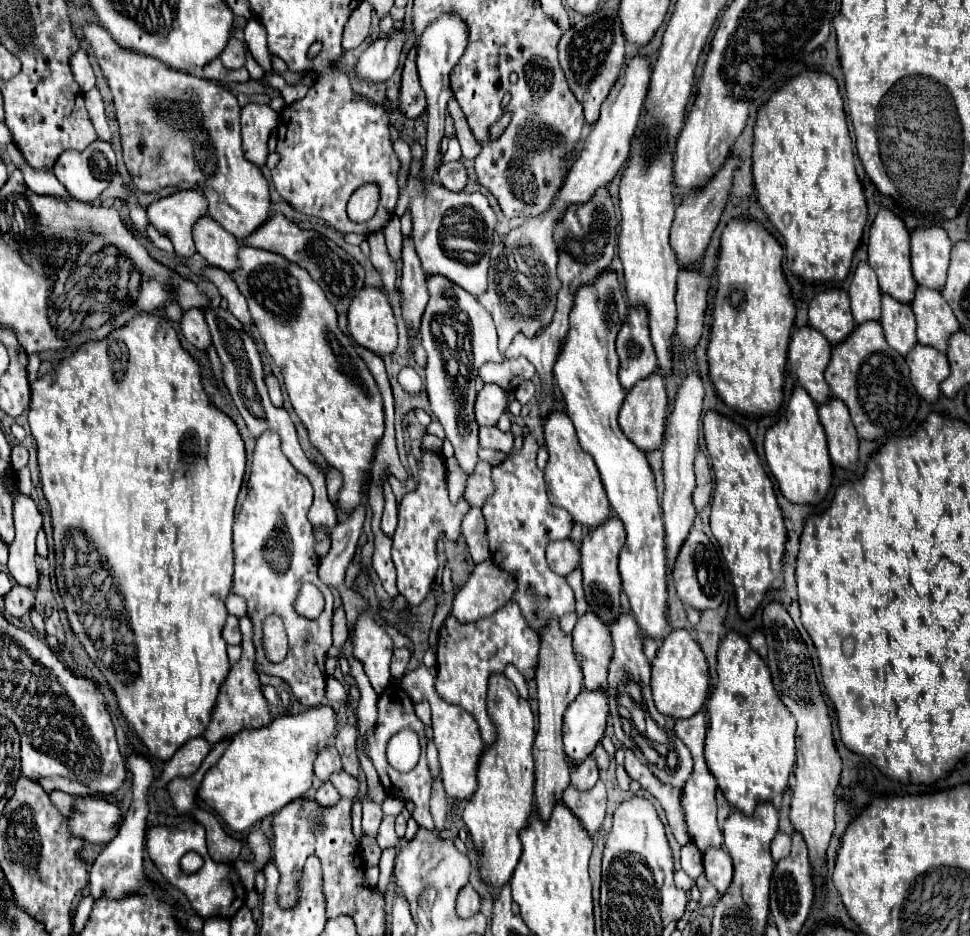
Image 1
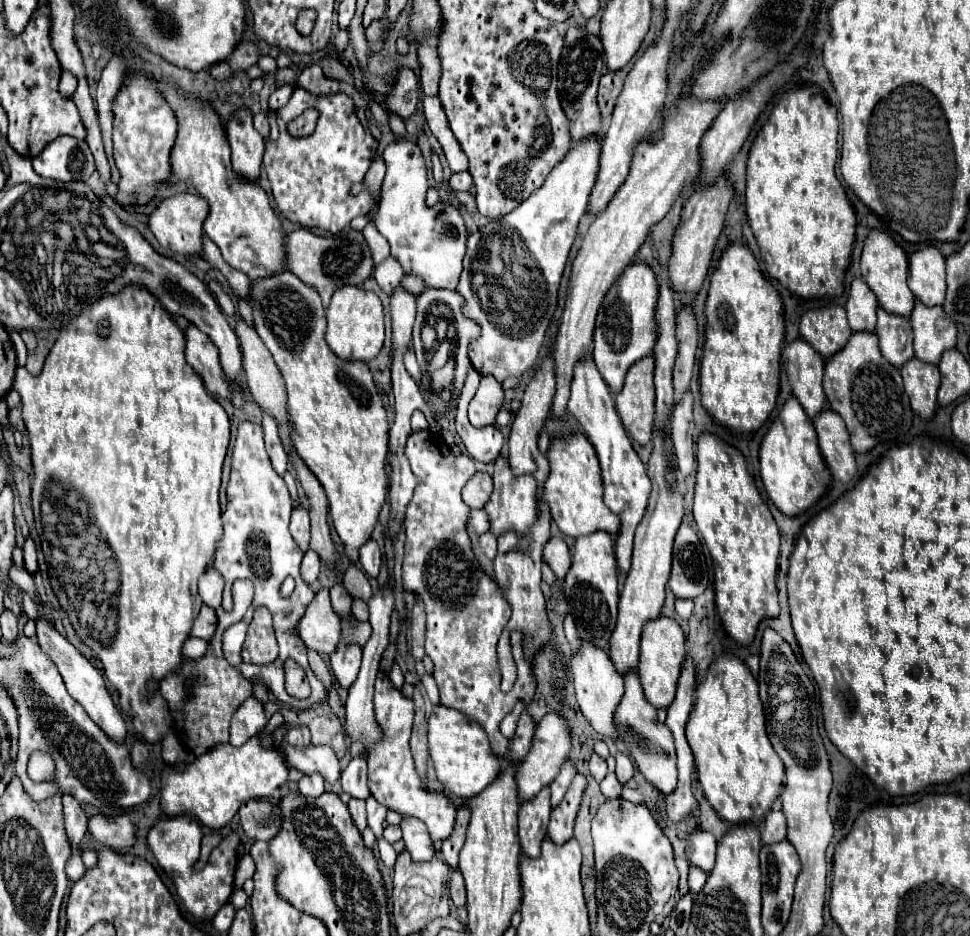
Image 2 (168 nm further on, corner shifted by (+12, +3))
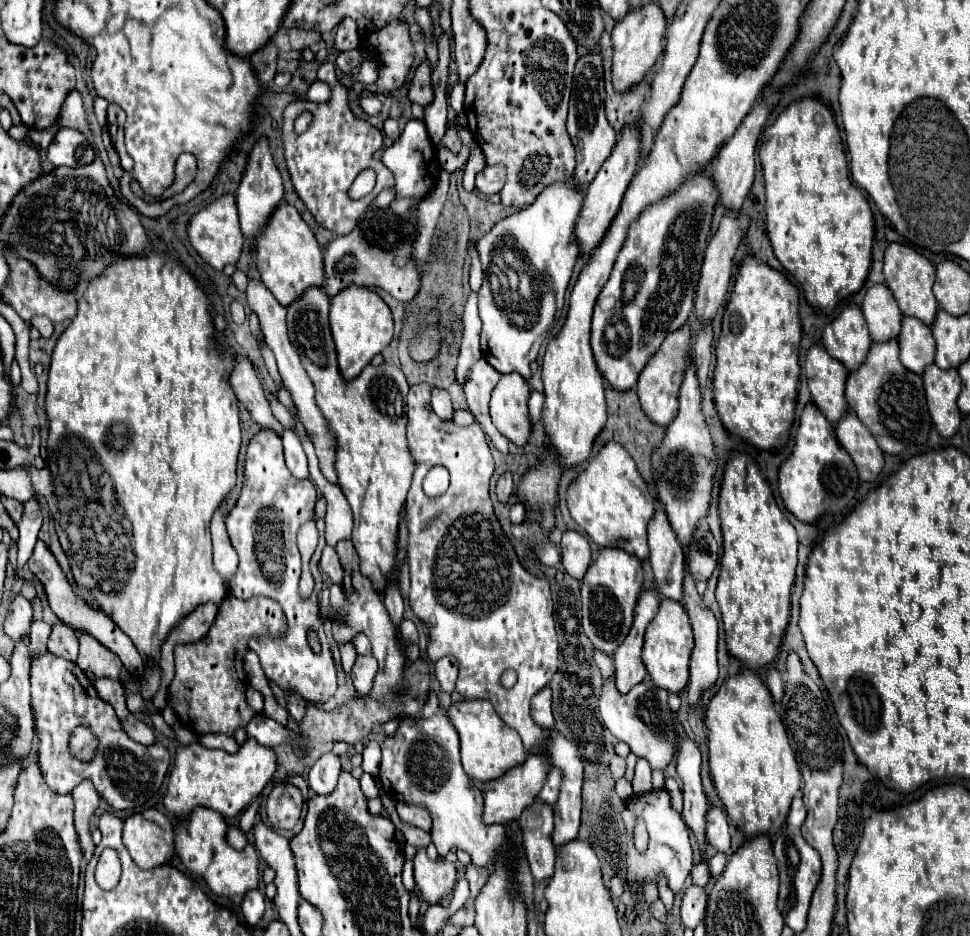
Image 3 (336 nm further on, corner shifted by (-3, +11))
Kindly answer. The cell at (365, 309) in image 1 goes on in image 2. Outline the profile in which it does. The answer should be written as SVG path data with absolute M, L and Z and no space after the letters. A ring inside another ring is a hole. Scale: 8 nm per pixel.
M345 285L337 289L331 297L331 305L327 309L327 345L341 359L353 361L371 361L379 355L383 347L385 327L383 327L383 305L373 291L365 291L357 285Z

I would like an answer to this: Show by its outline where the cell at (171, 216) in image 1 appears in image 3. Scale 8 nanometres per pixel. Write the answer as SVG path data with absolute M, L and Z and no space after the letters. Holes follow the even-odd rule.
M224 195L218 201L210 203L206 209L202 209L198 215L194 215L190 225L188 225L188 235L190 235L192 247L214 269L222 271L226 265L236 263L240 253L242 253L242 243L244 243L244 235L242 235L240 221L238 221L236 197L234 195Z

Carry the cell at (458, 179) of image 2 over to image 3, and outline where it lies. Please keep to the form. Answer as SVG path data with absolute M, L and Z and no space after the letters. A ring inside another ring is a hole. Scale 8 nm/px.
M494 165L494 167L486 167L484 171L480 171L476 175L476 187L484 193L484 195L496 195L500 193L500 189L506 183L506 167L504 165Z

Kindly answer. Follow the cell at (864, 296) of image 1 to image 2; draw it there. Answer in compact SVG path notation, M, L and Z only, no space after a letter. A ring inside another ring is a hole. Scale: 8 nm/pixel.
M855 277L845 303L849 327L853 331L873 331L873 325L877 321L875 317L877 307L879 307L877 297L869 289L869 285L861 277Z

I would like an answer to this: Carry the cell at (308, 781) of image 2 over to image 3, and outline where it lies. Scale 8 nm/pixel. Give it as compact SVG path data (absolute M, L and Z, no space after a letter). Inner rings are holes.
M334 753L322 755L308 773L308 785L318 795L328 795L334 791L340 775L340 759Z

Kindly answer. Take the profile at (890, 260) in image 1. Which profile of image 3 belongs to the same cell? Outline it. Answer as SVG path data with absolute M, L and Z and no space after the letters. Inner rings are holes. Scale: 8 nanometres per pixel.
M890 243L886 253L884 253L884 277L886 277L888 289L894 293L896 301L898 301L902 315L916 317L924 325L932 327L932 321L936 319L936 313L940 309L938 301L932 293L932 285L934 285L934 279L936 279L934 265L924 255L916 253L912 247L900 245L900 243Z

